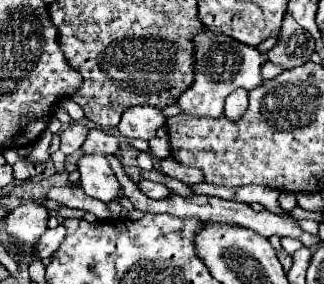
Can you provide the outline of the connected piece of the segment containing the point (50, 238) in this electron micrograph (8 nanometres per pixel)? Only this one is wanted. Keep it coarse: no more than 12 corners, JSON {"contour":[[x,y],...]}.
{"contour":[[63,226],[47,230],[37,248],[39,258],[49,256],[63,244]]}

